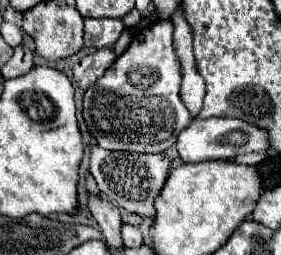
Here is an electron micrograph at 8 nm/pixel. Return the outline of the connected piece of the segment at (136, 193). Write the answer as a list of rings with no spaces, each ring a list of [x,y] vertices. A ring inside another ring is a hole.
[[[98,145],[90,149],[90,173],[94,175],[98,189],[112,203],[124,207],[126,211],[138,213],[142,217],[154,217],[154,199],[160,193],[168,177],[168,155],[140,155],[126,151],[106,151]]]

